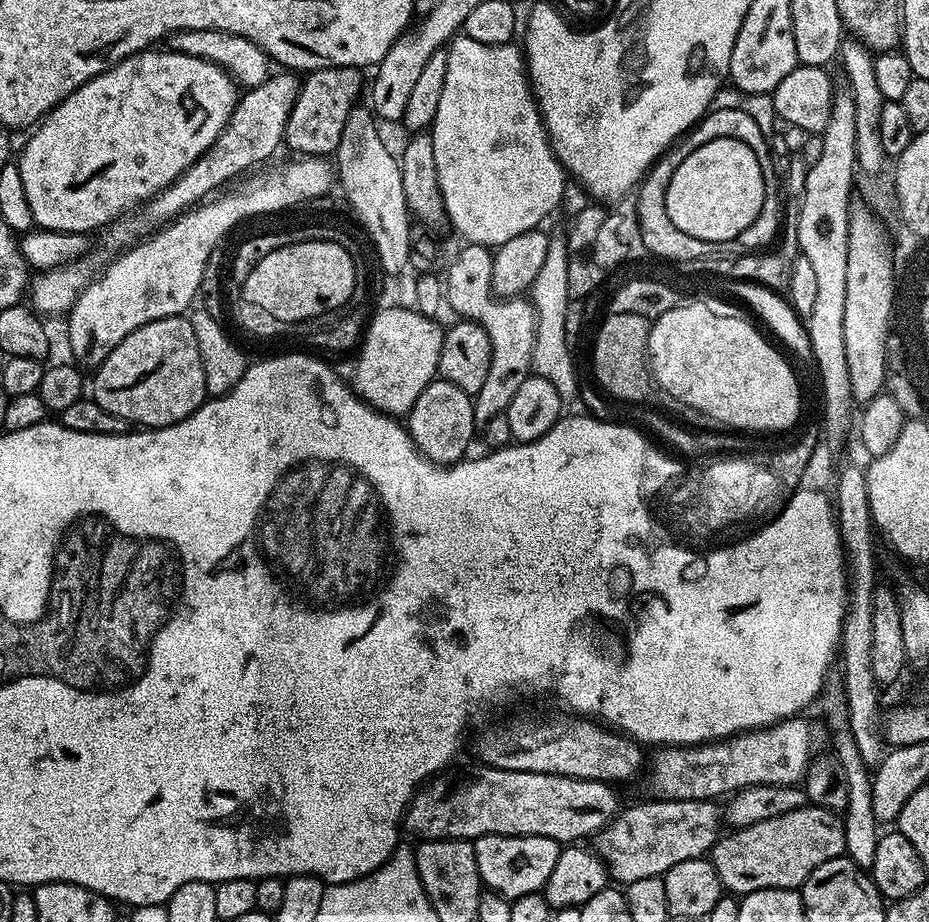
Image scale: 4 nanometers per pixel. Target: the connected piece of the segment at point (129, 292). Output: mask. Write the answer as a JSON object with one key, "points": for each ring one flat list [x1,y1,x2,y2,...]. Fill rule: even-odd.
{"points":[[304,156,296,158,293,164,282,165,281,168,269,167,267,170,257,171,252,174,257,176,249,175,240,182,245,184,237,183,237,188,233,192,225,191,220,194,225,196,217,195,207,202,197,204,177,216,167,226,161,227,151,238,141,239,127,250,121,251,117,255,120,257,101,276,99,273,77,294,74,306,66,313,68,348,73,356,71,359,80,366,98,366,110,355,114,346,118,346,118,342,122,342,122,338,126,338,134,330,155,320,187,313,193,307,192,299,197,299,202,278,209,271,208,259,211,258,216,243,247,216,264,216,267,212,280,212,283,208,292,208,295,204,304,204,307,200,316,200,319,196,326,195,332,184,334,188,334,172,331,167,328,169,328,162,322,156]]}

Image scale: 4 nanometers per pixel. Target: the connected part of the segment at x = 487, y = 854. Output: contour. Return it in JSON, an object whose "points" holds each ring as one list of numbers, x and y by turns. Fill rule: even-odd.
{"points":[[479,836,474,843,481,885,499,896,508,897,509,901,518,899,522,894,543,890,562,849,561,841,541,836]]}

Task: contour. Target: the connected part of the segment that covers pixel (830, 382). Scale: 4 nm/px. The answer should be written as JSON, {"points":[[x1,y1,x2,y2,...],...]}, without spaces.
{"points":[[847,90,837,91,832,97,832,109,830,110,830,122,826,122,824,131,822,133,824,141,822,142,822,155,818,157,818,162,807,165,806,171,808,173,804,176,804,193,800,196,800,213,796,216,796,244,799,255,802,255,810,261,812,269,815,271,816,287,818,289,818,295,814,302,814,310,810,312,806,318,806,327,808,329,808,337,810,338,810,346,812,347,812,360,816,368,820,371,820,384,824,387,824,426,823,431,828,431,832,436,840,436,848,428,848,423,853,423,853,416,850,416,850,408,854,406,852,398,852,390,850,388,849,371,846,370,846,334,842,334,842,318,846,315,846,262,847,262,847,234,848,234,848,222,849,222,849,208,854,202,852,197,852,183,855,182,856,176,858,180,858,169,856,166,856,143,858,142,858,121,854,118,854,98,852,93]]}

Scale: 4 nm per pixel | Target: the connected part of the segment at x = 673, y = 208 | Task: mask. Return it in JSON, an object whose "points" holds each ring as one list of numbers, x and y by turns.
{"points":[[714,138,714,142,706,142,698,146,694,154,686,154,686,158,682,158,682,166,678,166,666,186,666,211,679,231,706,242,724,243,727,240,739,241,750,222,758,218,758,210,762,210,765,198,762,166,758,166,754,150,750,150,746,142,738,142,734,138]]}

